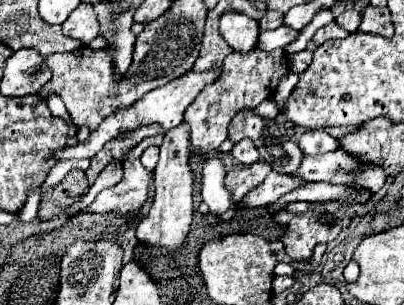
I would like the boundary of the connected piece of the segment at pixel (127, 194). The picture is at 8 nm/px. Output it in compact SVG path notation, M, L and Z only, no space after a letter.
M162 135L145 138L140 145L136 145L124 159L124 177L118 185L104 189L84 212L108 213L116 211L120 215L140 209L148 197L148 181L152 172L146 171L140 163L142 151L150 146L160 146Z

